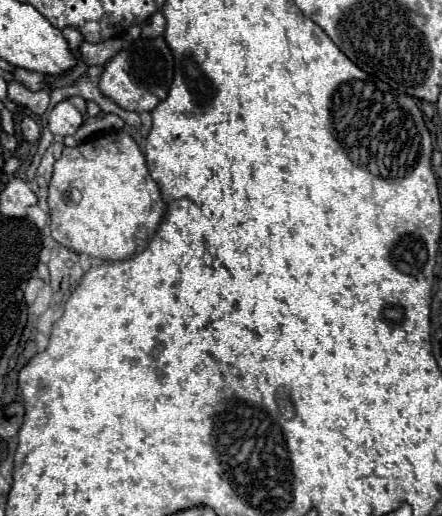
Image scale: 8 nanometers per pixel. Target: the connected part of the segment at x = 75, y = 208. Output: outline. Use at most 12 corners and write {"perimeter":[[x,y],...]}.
{"perimeter":[[111,132],[55,162],[51,236],[101,262],[165,214],[145,156]]}

